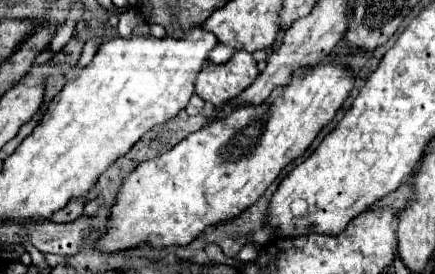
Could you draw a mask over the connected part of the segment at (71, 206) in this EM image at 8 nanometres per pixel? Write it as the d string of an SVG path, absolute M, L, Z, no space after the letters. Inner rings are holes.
M72 198L64 208L64 220L52 220L52 222L74 222L82 214L84 214L84 198Z

